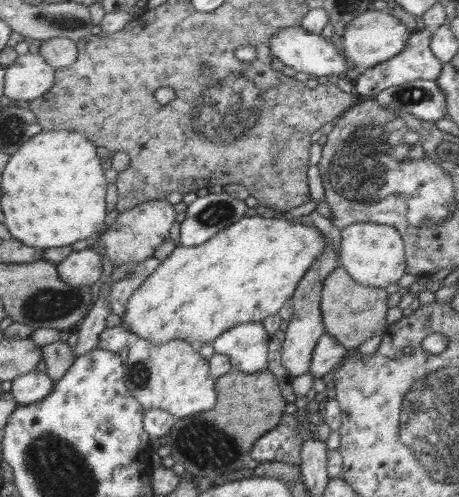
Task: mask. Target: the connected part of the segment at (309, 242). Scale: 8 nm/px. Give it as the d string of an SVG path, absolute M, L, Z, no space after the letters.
M259 215L244 216L198 247L176 246L174 252L160 261L160 266L129 296L121 316L121 326L147 342L164 344L169 340L185 340L199 349L204 344L211 344L233 326L261 322L278 313L281 304L294 294L308 268L324 254L328 241L330 239L308 219L288 221Z

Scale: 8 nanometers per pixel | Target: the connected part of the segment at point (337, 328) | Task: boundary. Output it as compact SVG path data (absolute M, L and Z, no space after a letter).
M337 267L323 280L321 290L320 310L325 332L351 352L356 351L359 344L379 334L386 325L389 295L384 288L358 284L343 267Z

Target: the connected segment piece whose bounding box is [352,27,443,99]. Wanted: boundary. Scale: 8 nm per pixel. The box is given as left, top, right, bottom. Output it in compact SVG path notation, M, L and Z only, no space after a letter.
M424 28L423 31L417 30L409 36L406 46L396 56L381 62L380 64L367 67L364 73L357 74L357 79L352 79L353 84L360 96L370 96L374 99L381 90L389 86L398 86L411 80L436 80L441 73L443 64L433 55L430 48L433 29Z

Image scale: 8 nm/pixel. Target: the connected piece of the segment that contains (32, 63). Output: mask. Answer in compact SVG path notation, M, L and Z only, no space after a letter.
M40 54L18 55L5 71L3 94L12 100L29 102L46 94L54 84L55 68Z

